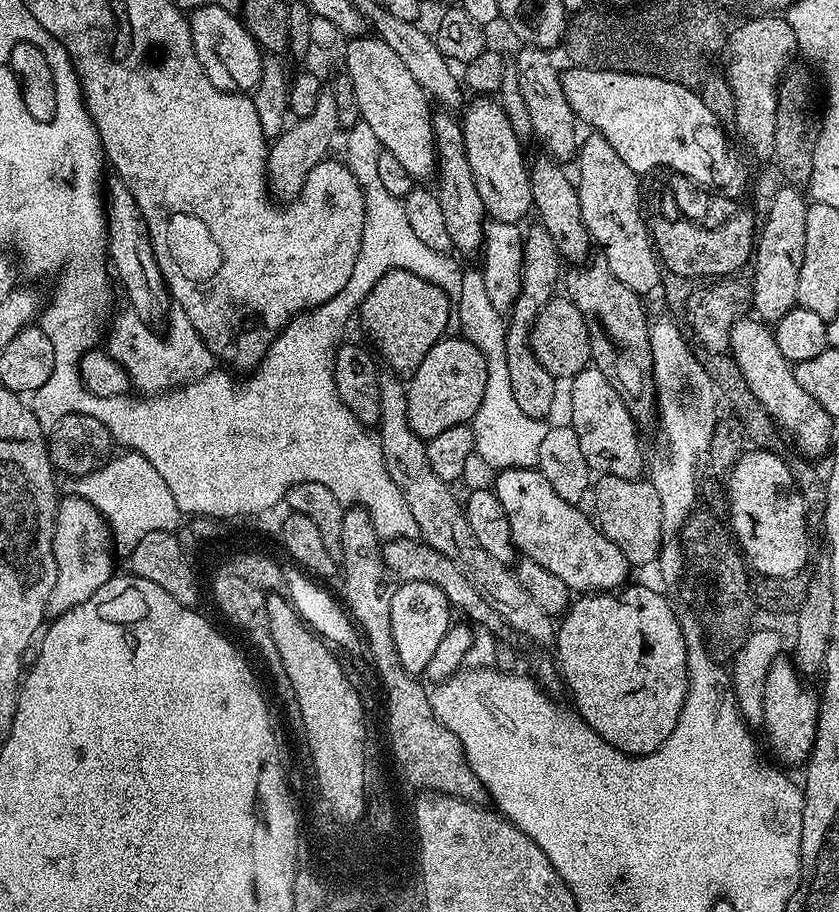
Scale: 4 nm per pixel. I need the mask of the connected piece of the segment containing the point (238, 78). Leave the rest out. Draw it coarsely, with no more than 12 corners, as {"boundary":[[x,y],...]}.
{"boundary":[[191,9],[198,62],[218,90],[258,86],[262,49],[237,13]]}

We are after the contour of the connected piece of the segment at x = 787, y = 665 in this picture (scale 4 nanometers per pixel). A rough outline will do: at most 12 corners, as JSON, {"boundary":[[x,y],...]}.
{"boundary":[[791,659],[765,678],[763,731],[780,760],[812,752],[820,696]]}

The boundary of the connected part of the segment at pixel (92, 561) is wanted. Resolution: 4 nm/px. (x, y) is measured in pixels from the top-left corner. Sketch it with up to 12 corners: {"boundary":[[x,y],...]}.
{"boundary":[[82,497],[57,503],[49,617],[114,575],[104,515]]}

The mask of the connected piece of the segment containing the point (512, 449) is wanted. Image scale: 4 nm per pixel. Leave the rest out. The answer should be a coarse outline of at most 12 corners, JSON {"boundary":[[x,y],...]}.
{"boundary":[[465,271],[459,331],[486,358],[470,421],[492,470],[536,468],[549,425],[514,402],[505,313]]}

